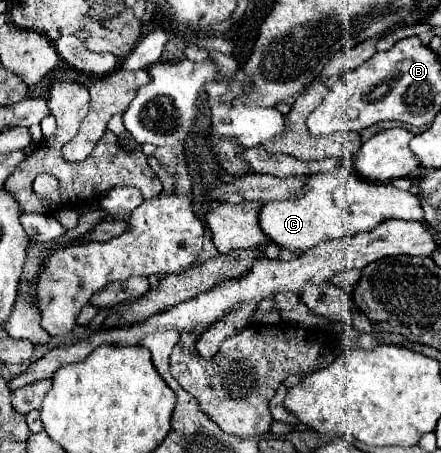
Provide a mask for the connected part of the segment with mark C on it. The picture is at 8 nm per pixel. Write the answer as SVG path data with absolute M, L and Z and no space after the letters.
M340 166L332 172L312 174L302 188L300 196L288 200L266 202L260 210L258 222L262 232L282 248L308 250L320 242L344 238L358 234L362 230L372 230L382 220L402 218L402 220L424 220L422 208L414 192L404 192L392 184L368 182L348 168Z

